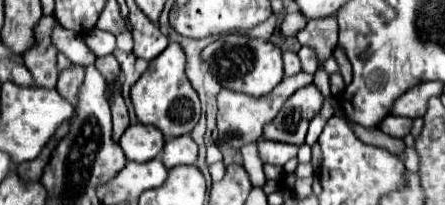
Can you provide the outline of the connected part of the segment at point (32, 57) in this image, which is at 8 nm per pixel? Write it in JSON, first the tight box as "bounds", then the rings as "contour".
{"bounds":[24,17,58,87],"contour":[[[42,17],[36,27],[36,45],[26,51],[24,65],[34,75],[34,81],[38,87],[56,87],[58,79],[58,65],[56,65],[56,53],[58,49],[50,43],[50,29],[54,29],[58,21],[50,17]]]}

